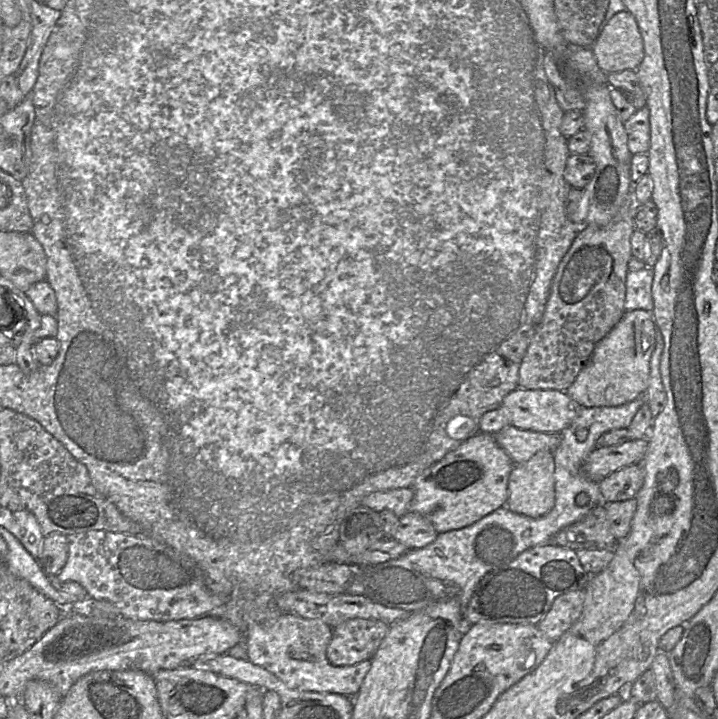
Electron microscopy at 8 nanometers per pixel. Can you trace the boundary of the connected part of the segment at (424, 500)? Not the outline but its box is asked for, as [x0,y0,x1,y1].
[410,432,515,533]

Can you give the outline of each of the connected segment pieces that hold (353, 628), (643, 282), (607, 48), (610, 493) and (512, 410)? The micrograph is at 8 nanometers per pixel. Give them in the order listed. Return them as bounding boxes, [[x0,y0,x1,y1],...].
[[326,619,388,666],[624,266,654,312],[590,10,644,73],[599,464,644,503],[502,387,582,433]]

